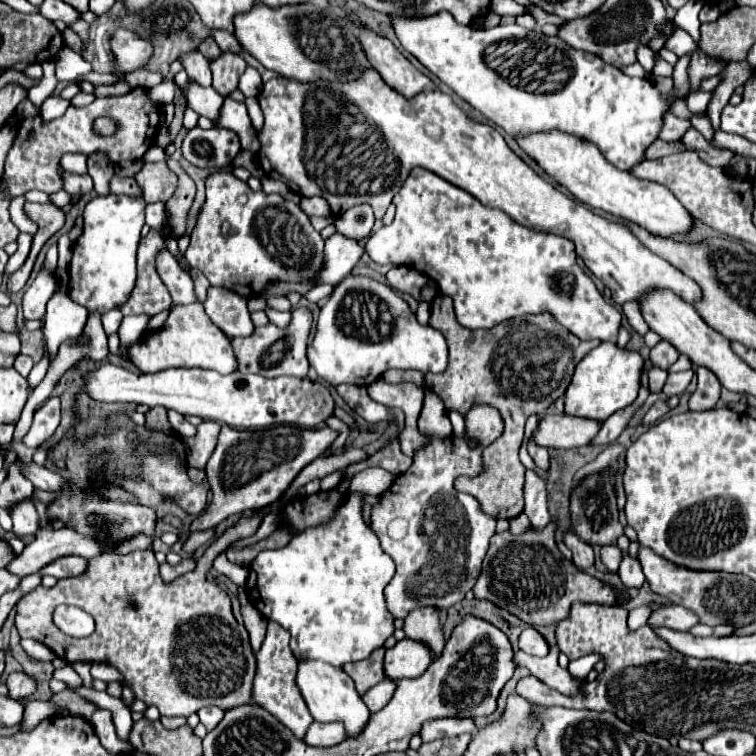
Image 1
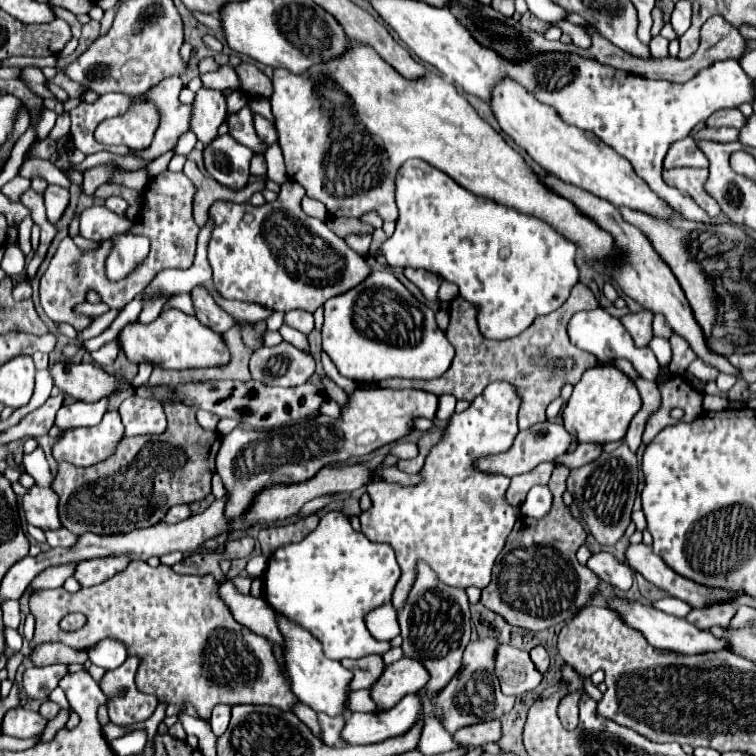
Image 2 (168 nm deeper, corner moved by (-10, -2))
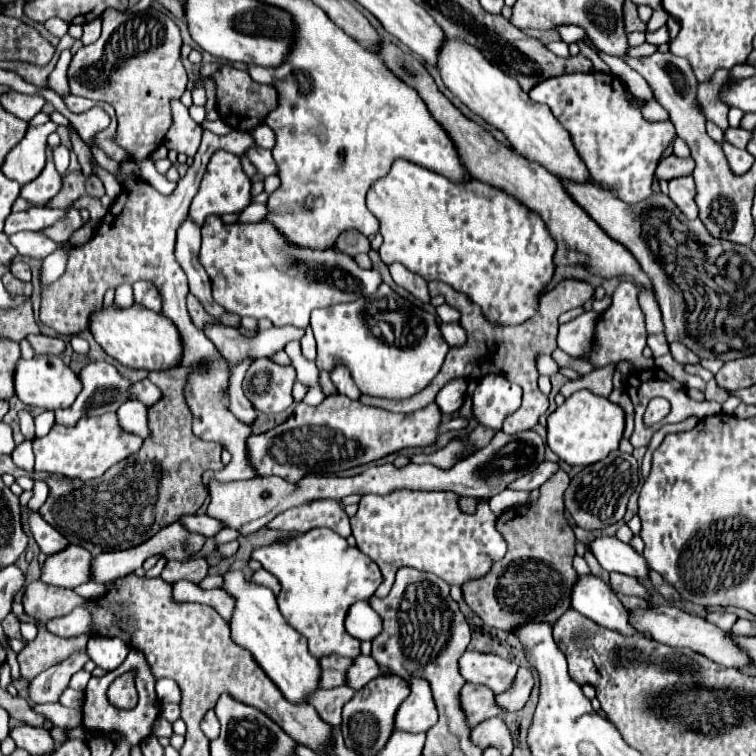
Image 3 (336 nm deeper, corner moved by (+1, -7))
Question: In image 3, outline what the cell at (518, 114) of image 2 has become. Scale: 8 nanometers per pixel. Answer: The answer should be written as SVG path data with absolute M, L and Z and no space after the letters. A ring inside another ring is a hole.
M451 40L441 46L441 52L437 56L437 70L445 82L445 86L477 116L481 116L487 124L499 128L511 142L513 148L517 148L519 154L525 158L539 162L545 166L551 174L563 176L575 182L587 182L589 172L581 156L577 154L575 146L571 144L569 132L557 124L555 116L545 104L537 104L521 90L517 80L501 72L497 66L493 66L481 50L473 48L471 44L465 44L465 40Z

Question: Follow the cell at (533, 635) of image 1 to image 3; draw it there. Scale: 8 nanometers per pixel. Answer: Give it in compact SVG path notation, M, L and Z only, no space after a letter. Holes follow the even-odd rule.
M519 668L513 688L509 688L509 692L503 692L501 696L495 696L497 706L501 706L503 712L519 712L525 706L525 702L529 700L533 684L535 680L531 672L527 668Z

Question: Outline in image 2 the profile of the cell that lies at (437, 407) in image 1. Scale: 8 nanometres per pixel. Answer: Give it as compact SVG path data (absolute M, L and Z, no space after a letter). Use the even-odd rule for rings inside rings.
M440 395L438 397L438 411L436 411L436 419L450 419L452 413L454 413L454 405L456 405L456 399L454 395Z

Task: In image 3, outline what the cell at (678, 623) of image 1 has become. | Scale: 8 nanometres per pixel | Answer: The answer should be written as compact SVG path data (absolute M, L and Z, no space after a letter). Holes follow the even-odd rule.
M715 610L715 612L707 614L707 620L709 620L709 622L713 622L715 626L723 628L725 632L729 632L729 630L733 628L733 624L737 622L737 614L727 612L727 610Z

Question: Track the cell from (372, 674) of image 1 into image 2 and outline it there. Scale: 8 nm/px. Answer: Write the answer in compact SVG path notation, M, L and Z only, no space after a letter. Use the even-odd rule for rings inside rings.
M368 655L362 659L342 659L342 665L354 673L350 689L370 689L376 677L384 671L384 659L380 655Z

